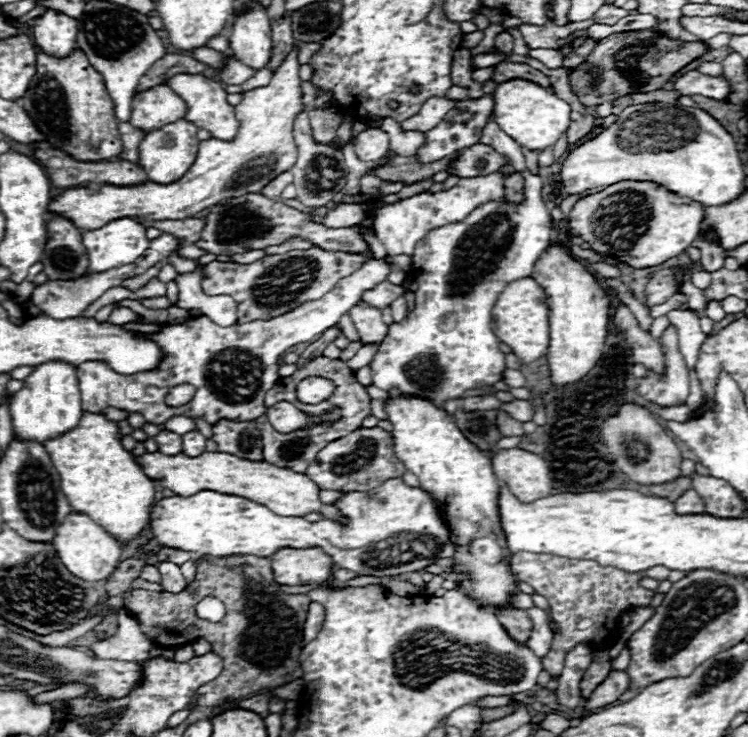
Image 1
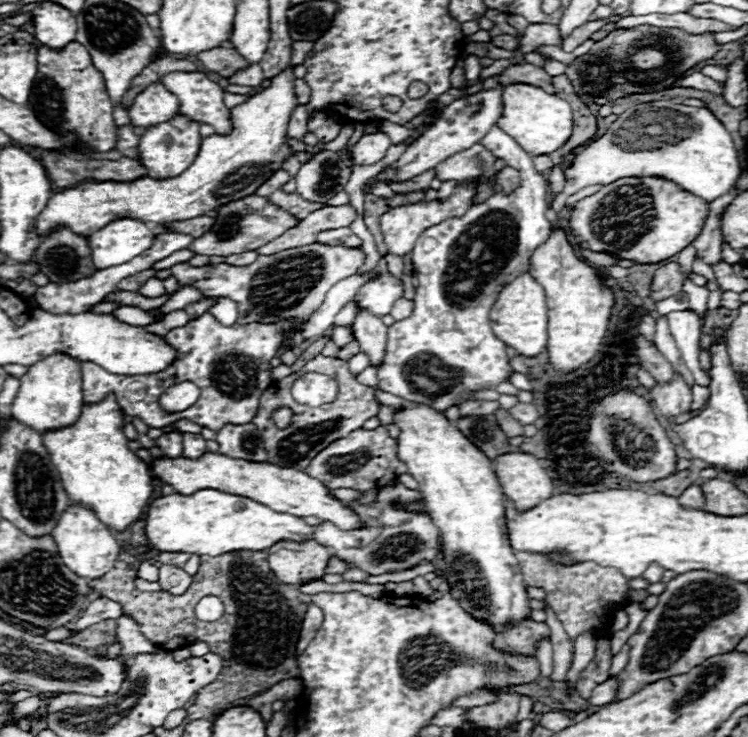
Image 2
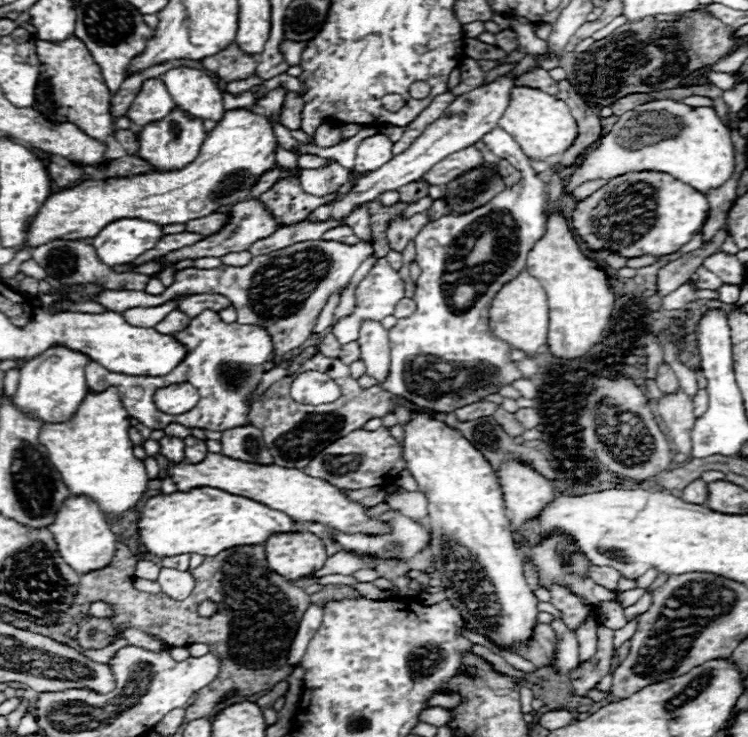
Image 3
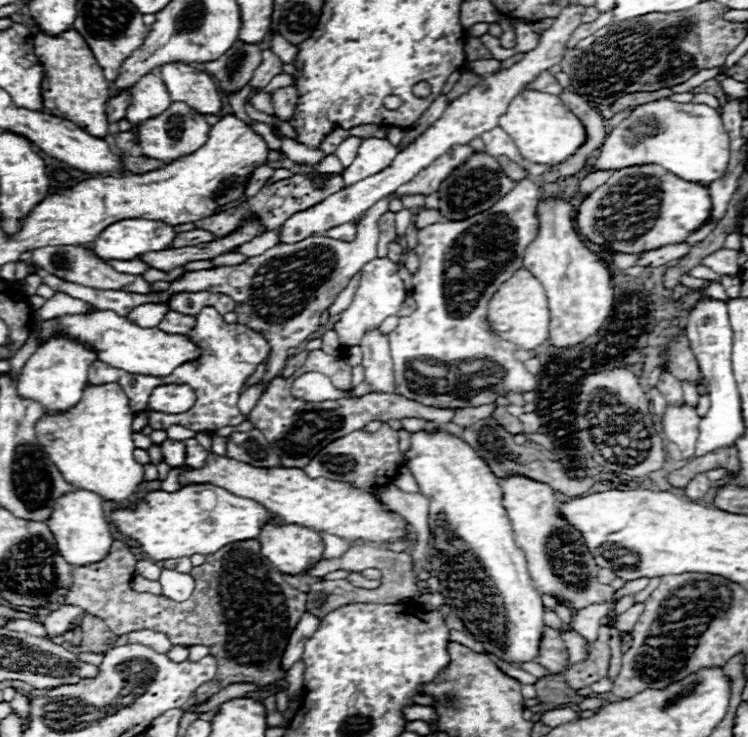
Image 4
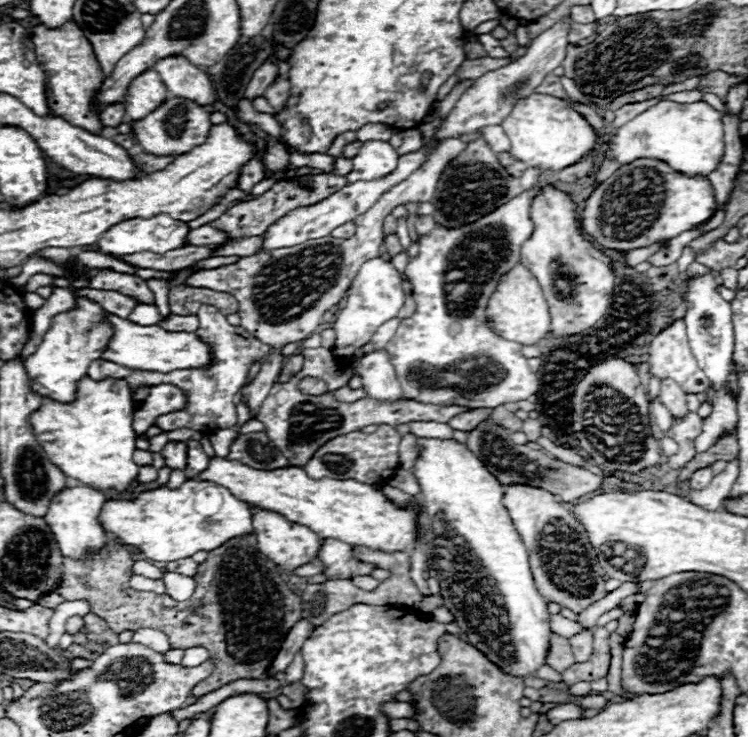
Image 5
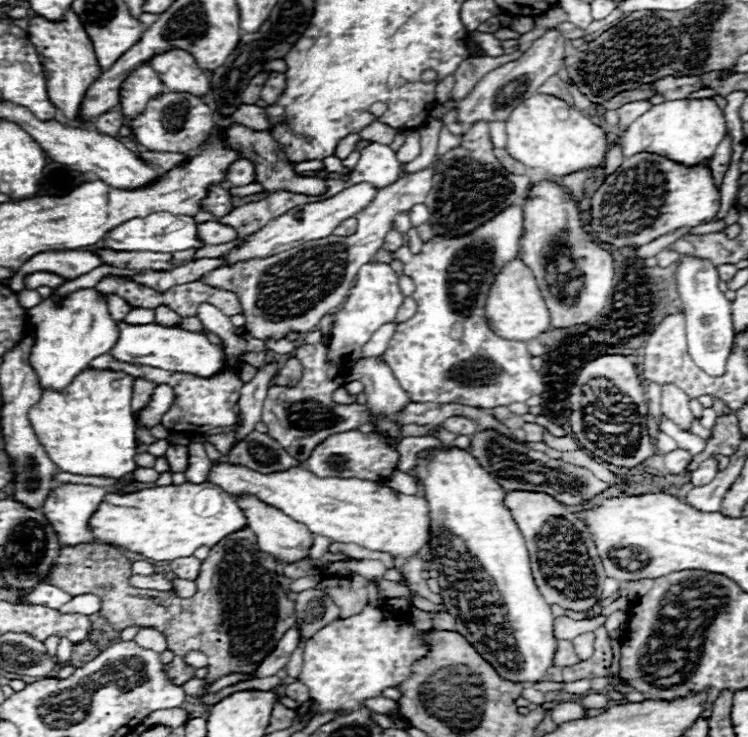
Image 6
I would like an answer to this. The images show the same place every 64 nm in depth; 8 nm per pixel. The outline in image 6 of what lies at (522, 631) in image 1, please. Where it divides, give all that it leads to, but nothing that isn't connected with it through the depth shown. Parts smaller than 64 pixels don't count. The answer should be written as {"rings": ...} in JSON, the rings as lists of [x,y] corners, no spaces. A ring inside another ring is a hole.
{"rings":[[[560,640],[560,642],[558,642],[556,656],[554,656],[554,664],[578,664],[578,662],[580,662],[580,658],[578,658],[578,654],[574,652],[572,642]]]}

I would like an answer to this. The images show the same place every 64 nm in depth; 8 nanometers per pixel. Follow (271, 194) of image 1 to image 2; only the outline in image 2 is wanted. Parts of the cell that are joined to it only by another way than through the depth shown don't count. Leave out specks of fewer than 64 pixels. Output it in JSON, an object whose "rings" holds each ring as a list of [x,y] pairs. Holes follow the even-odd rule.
{"rings":[[[278,170],[278,172],[274,172],[264,184],[262,184],[262,188],[258,188],[258,192],[254,192],[256,196],[268,196],[270,192],[274,192],[276,188],[280,188],[280,186],[284,186],[288,182],[288,172],[284,172],[284,170]]]}

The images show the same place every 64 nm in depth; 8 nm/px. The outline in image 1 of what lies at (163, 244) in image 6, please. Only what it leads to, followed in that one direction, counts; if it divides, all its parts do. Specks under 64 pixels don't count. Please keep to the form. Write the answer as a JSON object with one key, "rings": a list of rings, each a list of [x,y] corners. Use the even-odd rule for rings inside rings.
{"rings":[[[118,218],[94,232],[84,232],[82,242],[90,256],[90,272],[86,274],[130,264],[150,246],[146,226],[134,218]]]}

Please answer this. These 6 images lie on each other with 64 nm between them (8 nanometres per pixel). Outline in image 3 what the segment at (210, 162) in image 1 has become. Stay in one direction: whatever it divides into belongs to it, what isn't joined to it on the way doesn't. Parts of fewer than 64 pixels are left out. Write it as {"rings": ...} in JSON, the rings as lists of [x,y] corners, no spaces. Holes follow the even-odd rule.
{"rings":[[[276,88],[254,104],[254,110],[228,110],[212,132],[208,132],[196,160],[182,170],[150,172],[146,176],[86,180],[74,188],[52,194],[38,210],[26,232],[22,248],[36,248],[52,240],[88,240],[106,224],[122,218],[140,218],[156,224],[186,224],[196,218],[210,216],[222,206],[230,206],[248,198],[250,188],[262,172],[276,164],[276,138],[268,118],[278,120],[286,90]]]}

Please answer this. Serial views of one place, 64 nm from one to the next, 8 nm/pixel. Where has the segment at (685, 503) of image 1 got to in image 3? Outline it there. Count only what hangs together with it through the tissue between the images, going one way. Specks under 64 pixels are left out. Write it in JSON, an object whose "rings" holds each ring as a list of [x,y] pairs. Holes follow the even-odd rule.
{"rings":[[[698,478],[692,484],[688,484],[682,490],[682,500],[690,502],[690,504],[706,504],[706,500],[708,500],[708,482]]]}

